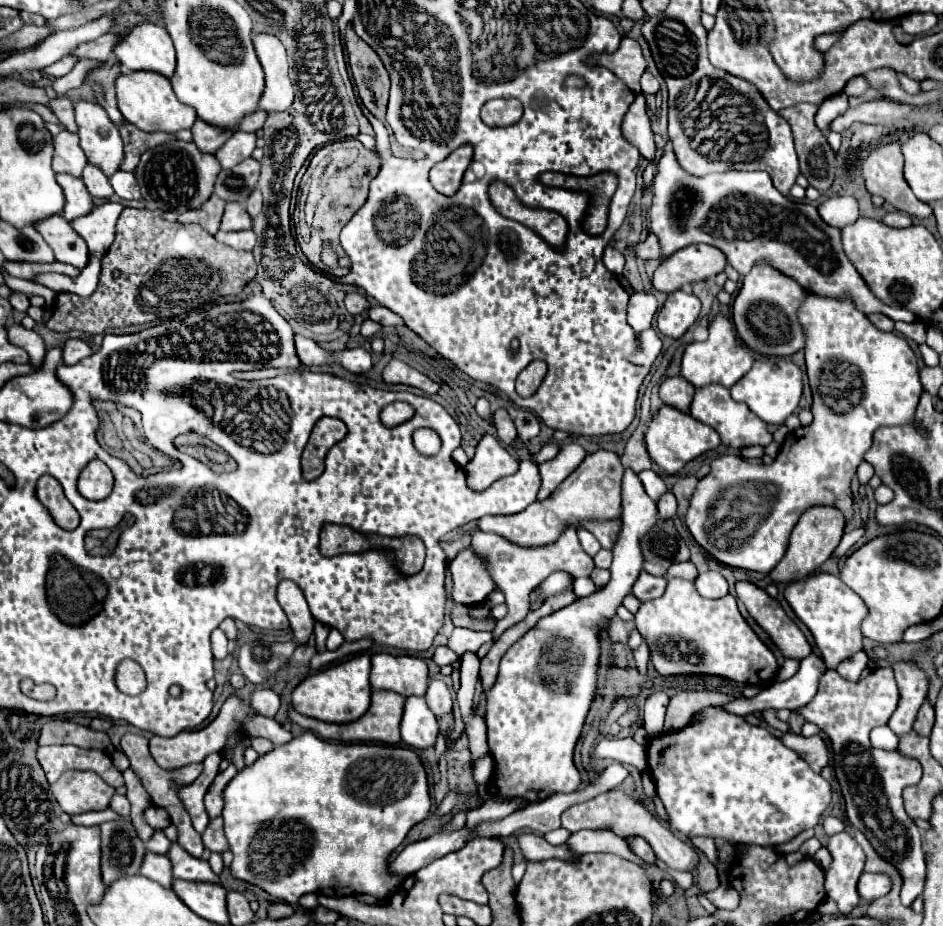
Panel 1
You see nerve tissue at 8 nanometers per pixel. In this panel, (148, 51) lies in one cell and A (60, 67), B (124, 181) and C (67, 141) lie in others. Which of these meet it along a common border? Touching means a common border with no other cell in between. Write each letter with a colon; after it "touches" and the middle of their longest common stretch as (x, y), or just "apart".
A: apart
B: apart
C: apart

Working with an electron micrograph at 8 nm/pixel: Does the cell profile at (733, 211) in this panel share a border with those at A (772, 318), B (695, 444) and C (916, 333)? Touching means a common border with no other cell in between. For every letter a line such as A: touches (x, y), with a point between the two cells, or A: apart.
A: touches (777, 271)
B: apart
C: touches (905, 321)

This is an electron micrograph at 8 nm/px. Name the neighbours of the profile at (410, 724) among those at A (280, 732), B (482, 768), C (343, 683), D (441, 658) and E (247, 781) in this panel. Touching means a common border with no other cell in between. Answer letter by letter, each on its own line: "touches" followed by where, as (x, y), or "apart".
A: apart
B: apart
C: apart
D: apart
E: touches (409, 747)

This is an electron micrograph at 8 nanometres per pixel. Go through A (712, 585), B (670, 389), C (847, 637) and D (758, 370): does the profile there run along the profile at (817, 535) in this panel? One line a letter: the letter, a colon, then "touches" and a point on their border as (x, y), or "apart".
A: apart
B: apart
C: touches (797, 580)
D: apart

